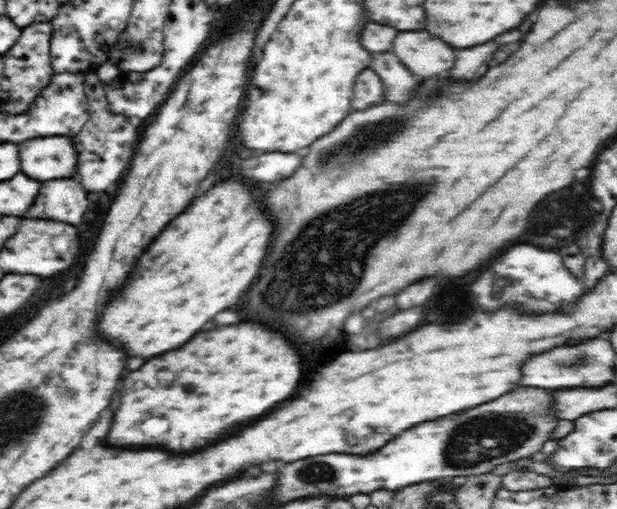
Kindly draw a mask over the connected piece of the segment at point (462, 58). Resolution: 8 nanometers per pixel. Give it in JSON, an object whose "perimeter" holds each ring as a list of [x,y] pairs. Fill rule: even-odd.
{"perimeter":[[[518,29],[508,31],[504,35],[498,35],[496,39],[472,47],[468,51],[458,51],[458,59],[454,69],[450,69],[448,73],[452,75],[452,79],[478,79],[480,75],[484,75],[484,71],[488,69],[488,61],[492,59],[492,53],[502,45],[502,43],[514,43],[518,39],[522,39],[524,33],[520,33]]]}

